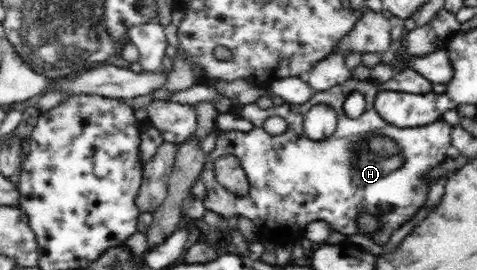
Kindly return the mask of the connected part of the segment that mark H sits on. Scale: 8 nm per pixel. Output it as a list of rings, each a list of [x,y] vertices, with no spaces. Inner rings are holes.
[[[409,67],[395,73],[391,80],[384,83],[377,83],[371,79],[360,80],[354,76],[345,80],[343,84],[333,86],[330,90],[315,92],[305,104],[283,103],[280,106],[273,106],[267,110],[260,109],[257,103],[245,104],[241,108],[238,117],[250,120],[253,123],[253,130],[250,132],[219,132],[216,144],[212,152],[205,158],[203,170],[199,178],[206,186],[206,196],[202,199],[202,204],[206,210],[215,212],[224,220],[232,216],[245,216],[259,226],[267,236],[274,234],[283,235],[284,238],[295,242],[299,234],[303,233],[307,224],[315,220],[327,221],[333,230],[337,230],[344,235],[351,235],[358,232],[356,223],[357,214],[361,207],[370,213],[379,204],[388,204],[389,213],[379,214],[379,228],[375,230],[373,238],[377,244],[386,244],[391,230],[400,228],[406,221],[411,220],[413,214],[424,206],[425,197],[429,191],[430,180],[428,180],[428,170],[439,164],[452,151],[451,131],[452,126],[447,124],[443,118],[431,122],[421,127],[407,128],[405,131],[385,123],[385,121],[374,110],[374,100],[376,94],[381,91],[399,91],[411,94],[425,94],[433,88],[433,83],[419,71]],[[358,90],[366,100],[366,109],[359,118],[350,118],[342,110],[342,103],[351,92]],[[326,104],[335,110],[337,117],[336,130],[333,135],[325,140],[309,140],[303,130],[304,116],[309,112],[311,106]],[[271,116],[281,116],[287,122],[287,131],[281,135],[269,135],[265,132],[263,124]],[[221,156],[236,156],[243,167],[248,178],[249,192],[245,196],[236,196],[231,191],[222,188],[215,178],[214,164]]]

